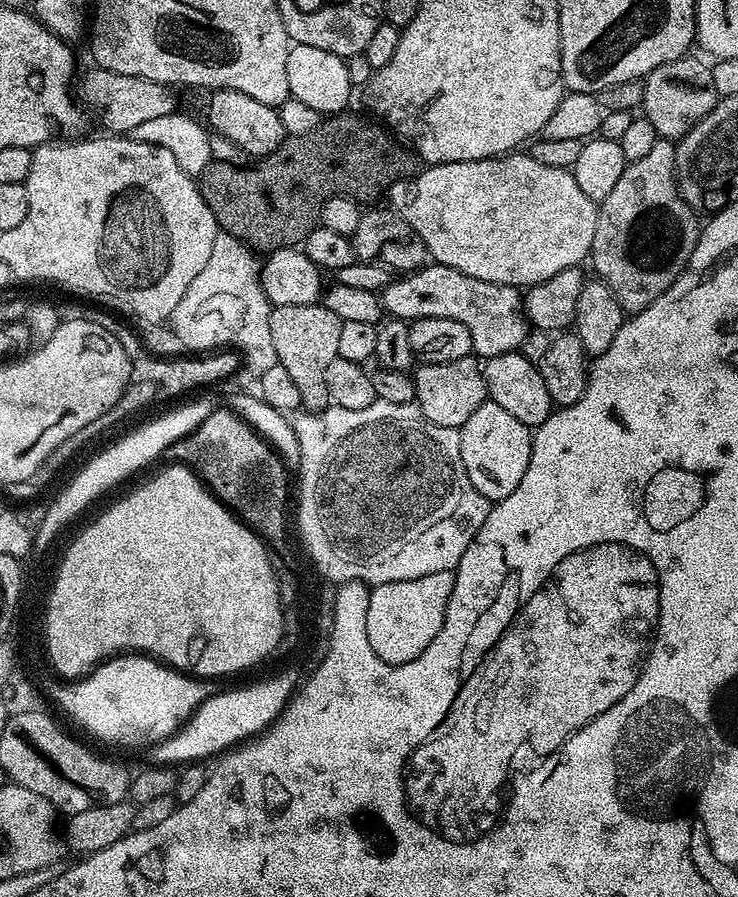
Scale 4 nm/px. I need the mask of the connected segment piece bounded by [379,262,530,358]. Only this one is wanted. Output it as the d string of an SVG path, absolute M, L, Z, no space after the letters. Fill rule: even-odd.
M432 262L411 274L404 274L393 279L379 293L379 298L385 313L397 320L411 322L433 316L434 318L450 318L454 322L462 322L462 326L466 326L466 330L470 330L473 353L480 358L517 351L521 342L524 341L524 335L530 330L524 314L521 289L494 282L482 282L482 278L470 278L470 274L462 274L445 264Z

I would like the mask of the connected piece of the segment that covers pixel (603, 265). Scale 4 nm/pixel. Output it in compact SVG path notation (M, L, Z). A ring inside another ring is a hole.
M658 138L645 157L624 168L617 185L597 205L590 262L628 314L652 305L677 280L697 244L700 222L677 189L675 154L673 141Z

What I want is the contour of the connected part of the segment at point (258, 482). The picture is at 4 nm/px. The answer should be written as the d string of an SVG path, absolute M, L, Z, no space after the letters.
M227 406L213 407L210 415L189 436L171 444L166 456L177 465L191 468L208 491L243 520L265 545L277 550L285 544L289 469L280 453L238 413Z

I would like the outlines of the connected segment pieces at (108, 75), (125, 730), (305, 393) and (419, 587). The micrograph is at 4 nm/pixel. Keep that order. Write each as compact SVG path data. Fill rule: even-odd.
M95 66L78 80L78 100L85 109L89 108L100 119L101 129L112 134L130 134L134 126L153 118L162 118L165 114L177 111L176 96L171 87L150 78L138 78L130 74L114 74L105 68Z
M121 654L97 664L83 678L77 679L73 688L64 688L60 692L60 704L85 728L93 732L100 740L109 740L112 744L159 744L168 736L173 736L177 728L187 724L193 712L208 699L215 696L218 688L204 678L185 674L155 658L144 654Z
M322 302L306 306L275 306L269 311L268 317L276 359L286 370L286 374L294 378L303 407L308 410L323 410L329 407L326 366L330 366L330 362L334 362L338 356L338 337L344 321L338 318L338 314L326 310Z
M439 571L423 575L421 578L403 580L402 582L382 583L369 591L366 620L367 641L374 654L390 665L402 665L420 657L426 646L434 640L445 621L446 606L452 596L456 576L453 571Z

